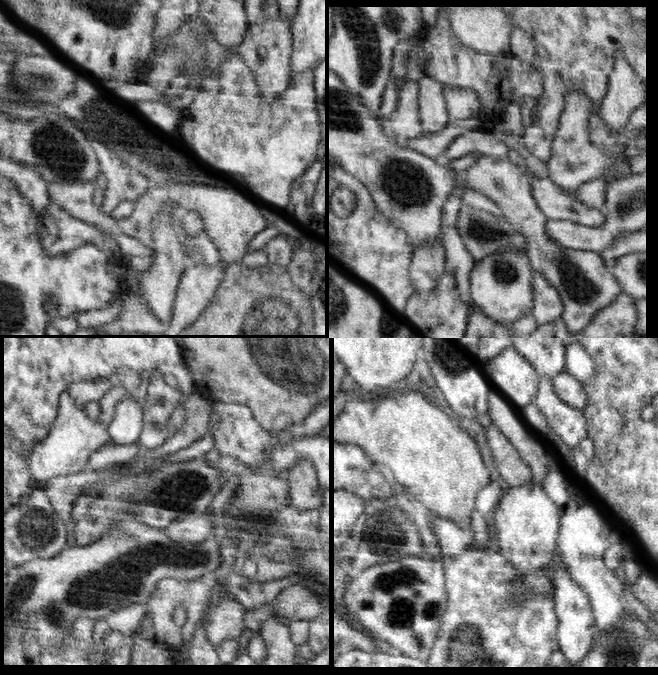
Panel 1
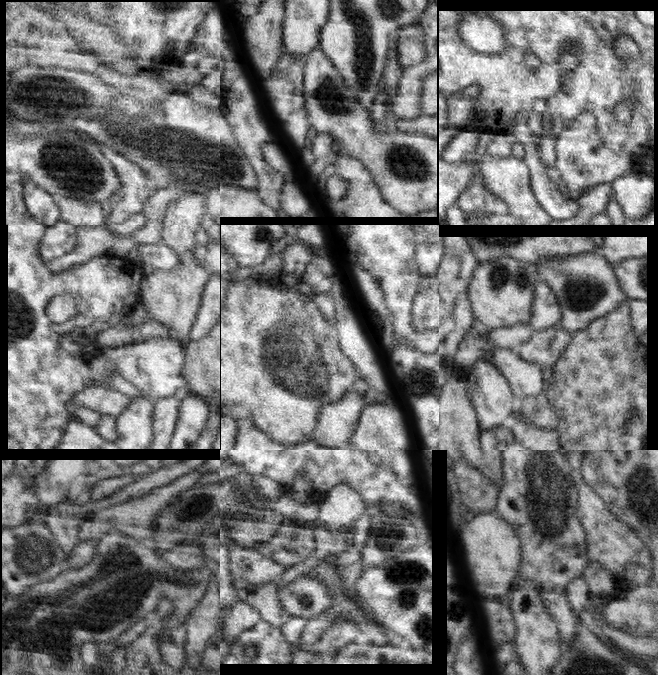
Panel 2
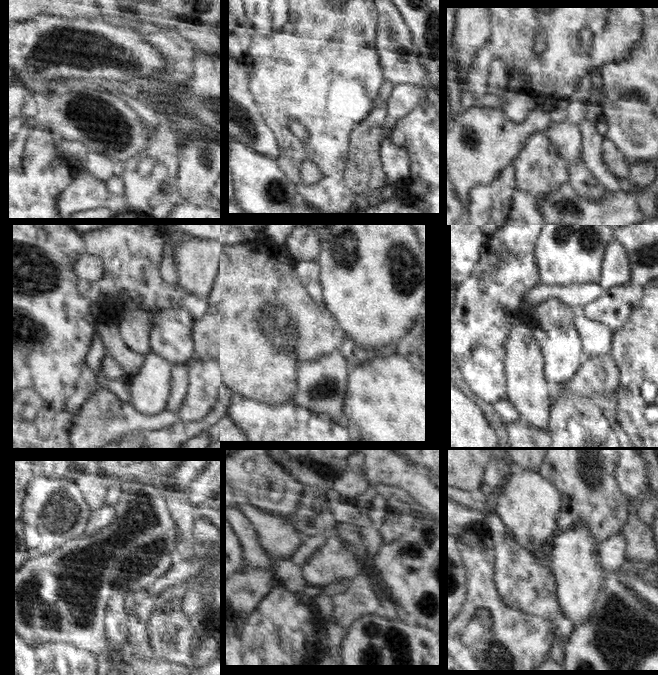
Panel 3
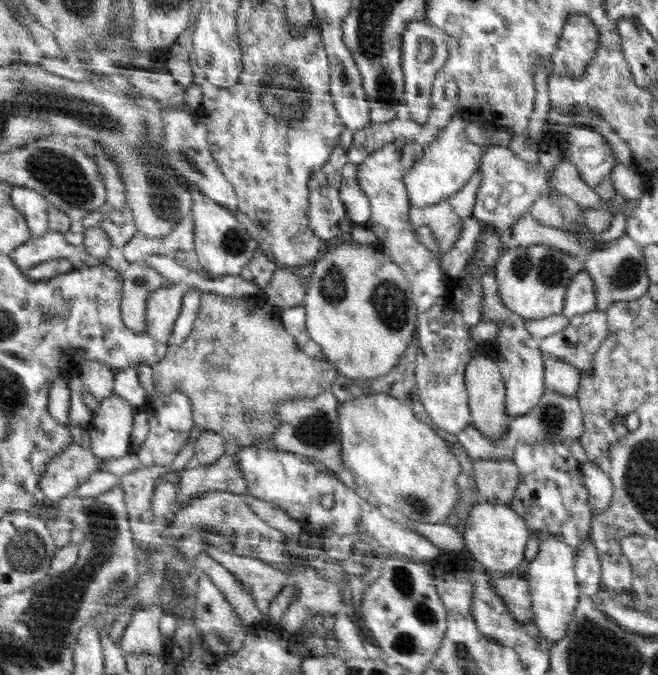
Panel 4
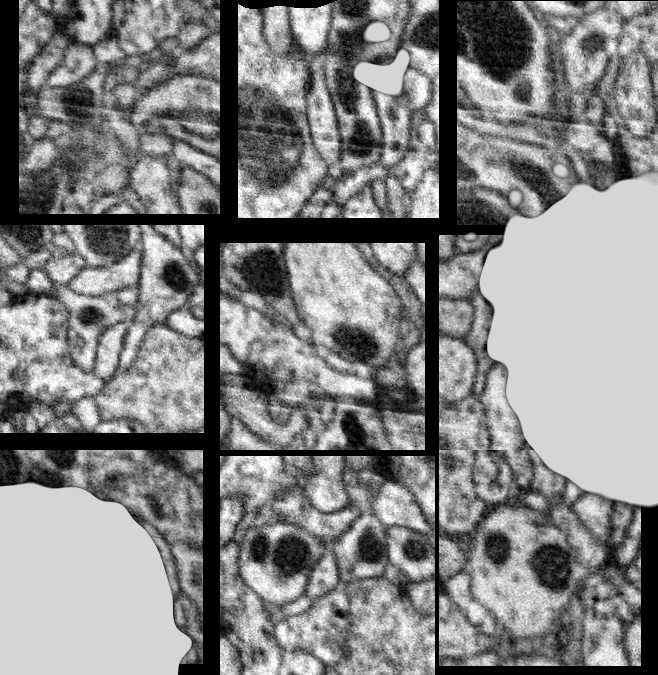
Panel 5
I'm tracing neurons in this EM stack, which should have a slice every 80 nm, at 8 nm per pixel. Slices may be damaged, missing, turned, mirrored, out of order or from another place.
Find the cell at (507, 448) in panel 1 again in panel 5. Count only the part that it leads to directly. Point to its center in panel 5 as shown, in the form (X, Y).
(454, 317)

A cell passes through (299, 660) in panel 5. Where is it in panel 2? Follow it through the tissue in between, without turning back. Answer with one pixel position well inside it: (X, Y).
(534, 269)

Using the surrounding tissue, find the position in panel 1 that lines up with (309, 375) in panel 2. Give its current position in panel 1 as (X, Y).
(296, 364)

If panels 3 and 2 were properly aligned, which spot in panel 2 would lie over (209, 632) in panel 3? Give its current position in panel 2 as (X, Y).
(188, 670)

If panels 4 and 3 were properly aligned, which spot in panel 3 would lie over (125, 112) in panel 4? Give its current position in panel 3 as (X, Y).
(169, 63)

